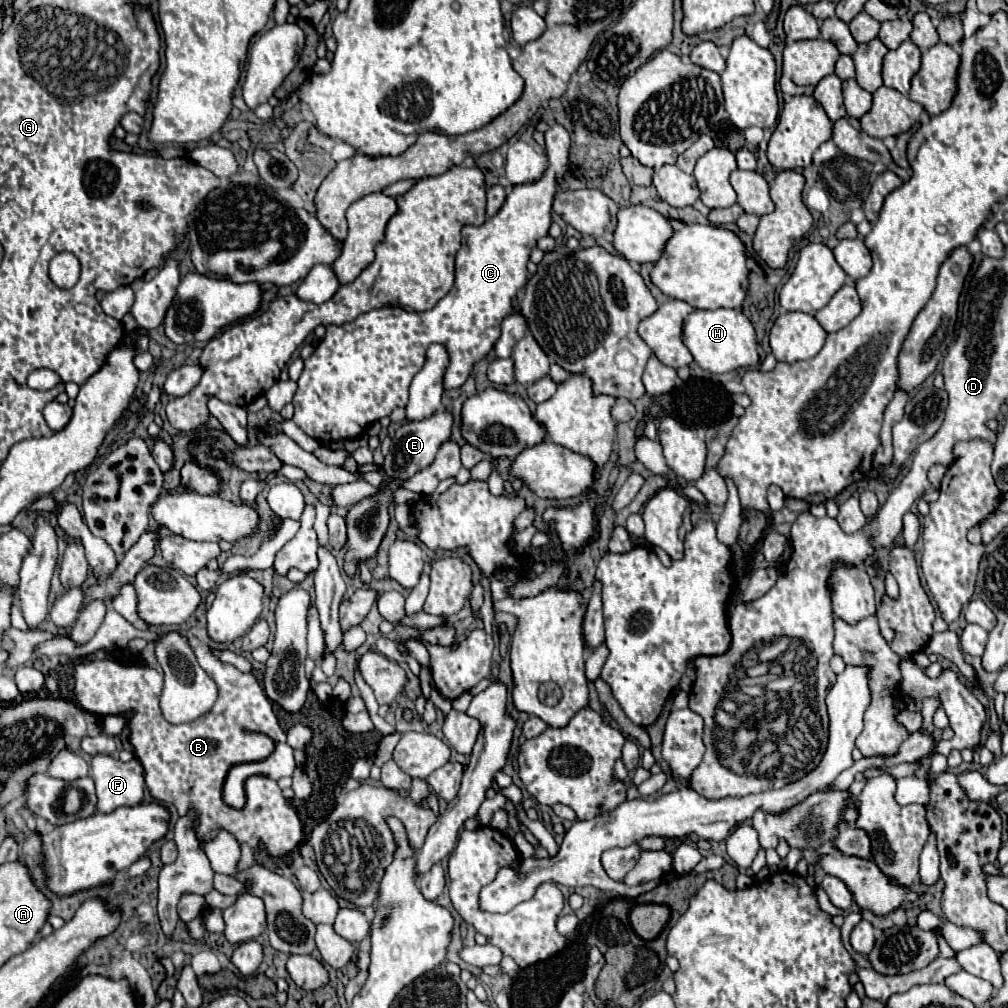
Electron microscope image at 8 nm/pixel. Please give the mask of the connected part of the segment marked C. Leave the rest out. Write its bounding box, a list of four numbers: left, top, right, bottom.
[294,124,570,444]

